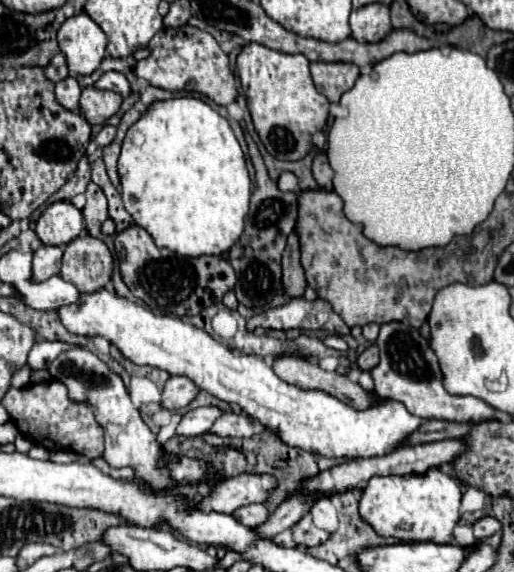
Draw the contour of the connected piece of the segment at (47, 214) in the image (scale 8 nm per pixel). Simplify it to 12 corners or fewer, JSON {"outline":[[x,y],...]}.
{"outline":[[56,201],[36,221],[44,245],[66,245],[84,231],[70,201]]}

